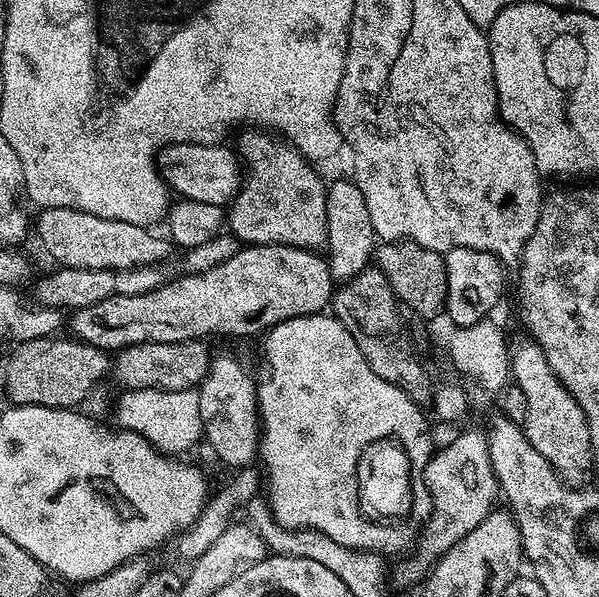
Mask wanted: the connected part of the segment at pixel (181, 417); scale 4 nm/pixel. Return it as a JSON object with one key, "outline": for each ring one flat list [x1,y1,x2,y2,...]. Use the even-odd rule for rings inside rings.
{"outline":[[125,389,117,399,113,415,122,431,134,431,166,454,181,457,184,451,196,448,202,442,203,432,199,417,199,397,196,390,155,391,152,389],[197,443,197,444,196,444]]}

